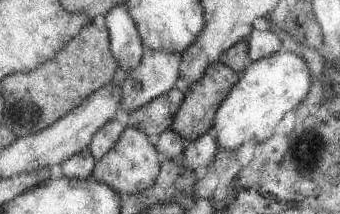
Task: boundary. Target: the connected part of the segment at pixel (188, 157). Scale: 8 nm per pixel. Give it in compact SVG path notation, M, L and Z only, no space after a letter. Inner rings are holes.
M210 127L202 136L199 136L191 143L187 143L182 153L182 166L191 171L196 168L207 169L214 160L217 148L216 133Z

